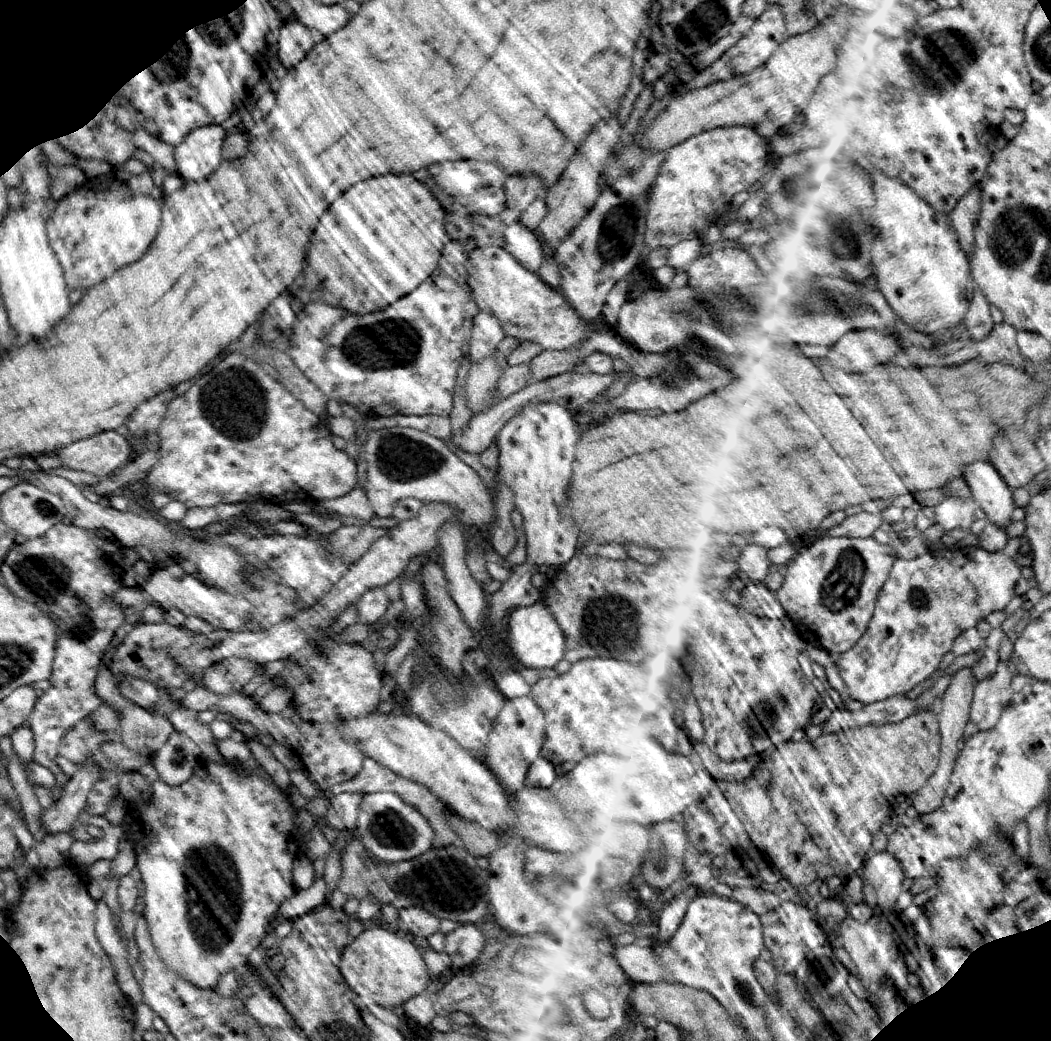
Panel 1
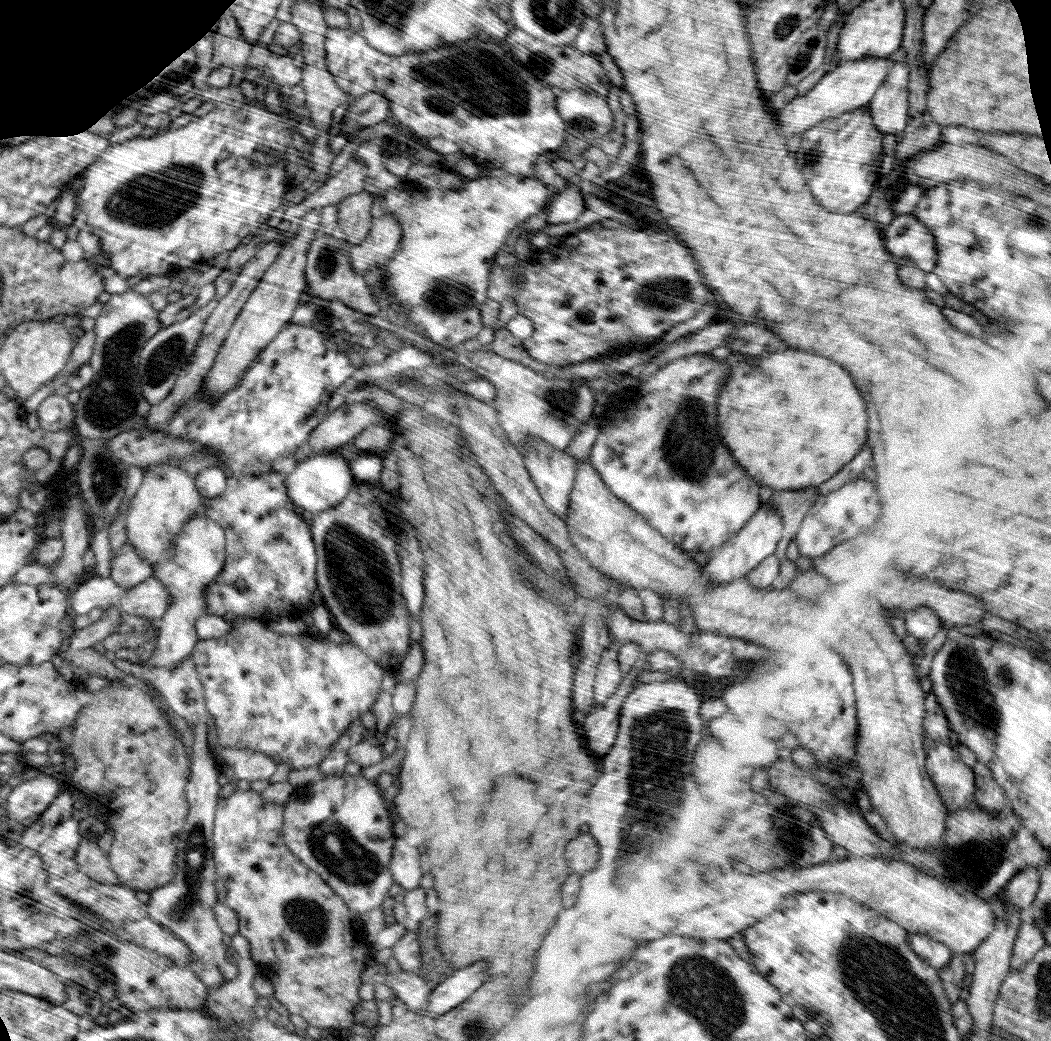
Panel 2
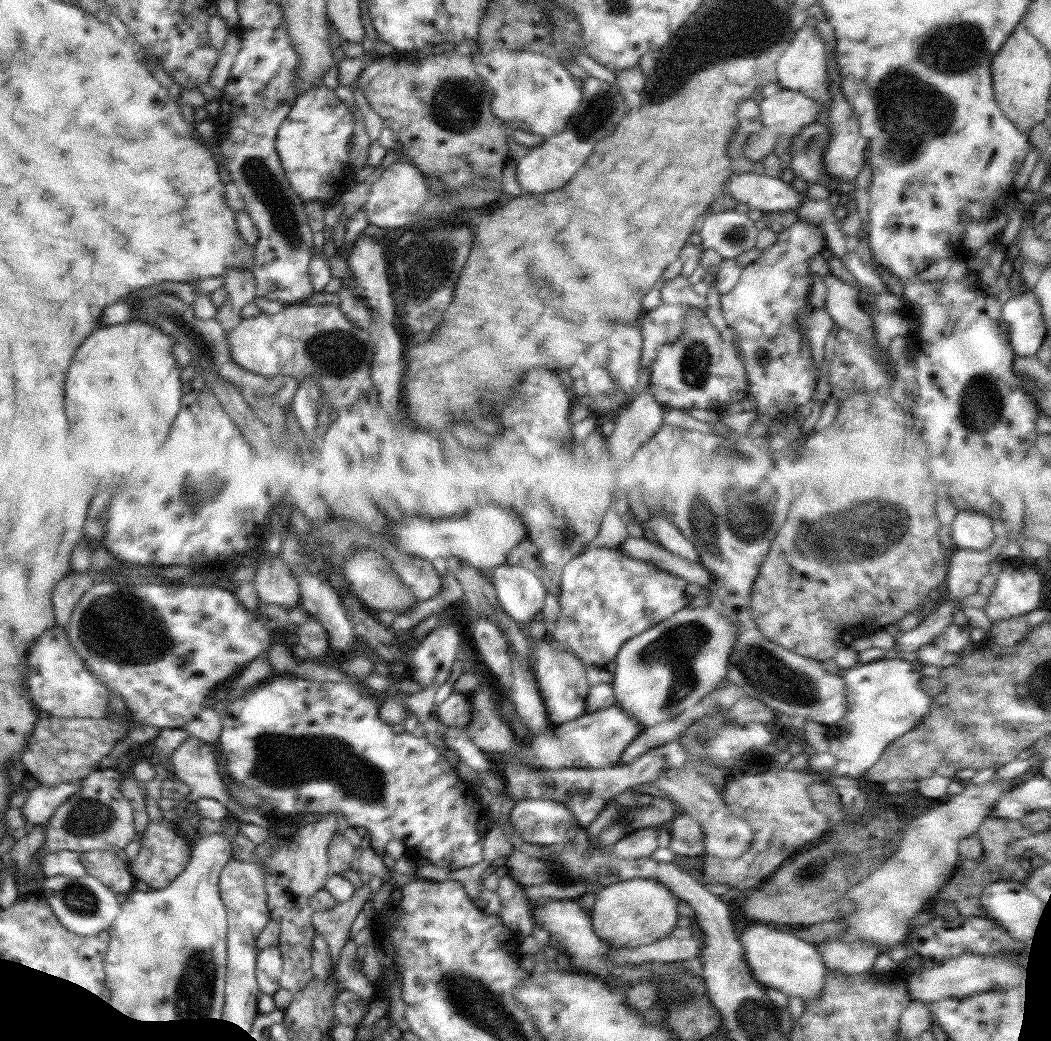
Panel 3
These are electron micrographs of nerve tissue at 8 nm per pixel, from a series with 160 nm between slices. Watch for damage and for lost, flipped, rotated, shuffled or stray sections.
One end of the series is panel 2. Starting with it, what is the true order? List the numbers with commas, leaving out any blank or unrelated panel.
2, 1, 3

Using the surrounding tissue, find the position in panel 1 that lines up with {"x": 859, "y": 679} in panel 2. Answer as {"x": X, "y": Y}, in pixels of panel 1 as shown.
{"x": 685, "y": 135}

